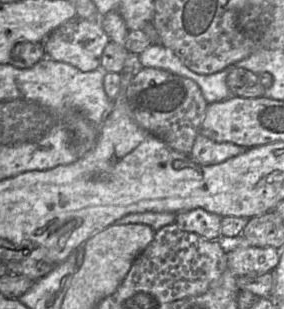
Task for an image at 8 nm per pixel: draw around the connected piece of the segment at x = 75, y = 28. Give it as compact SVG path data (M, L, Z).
M75 16L47 36L45 56L90 72L100 68L103 50L109 41L100 18L87 20Z

